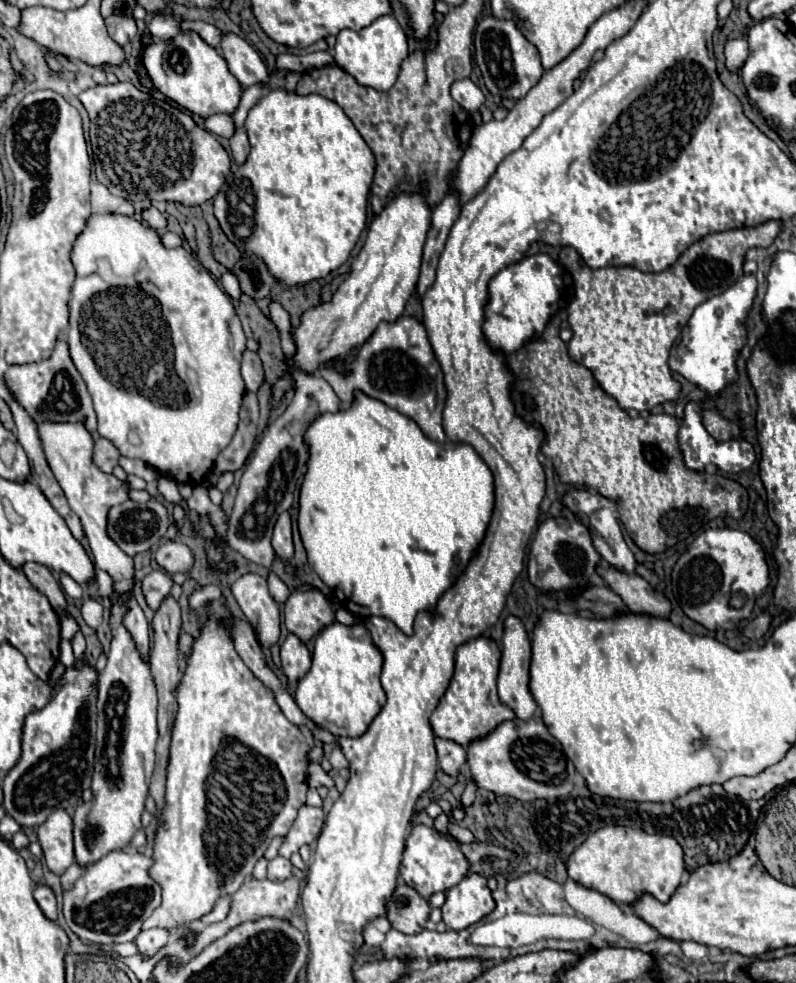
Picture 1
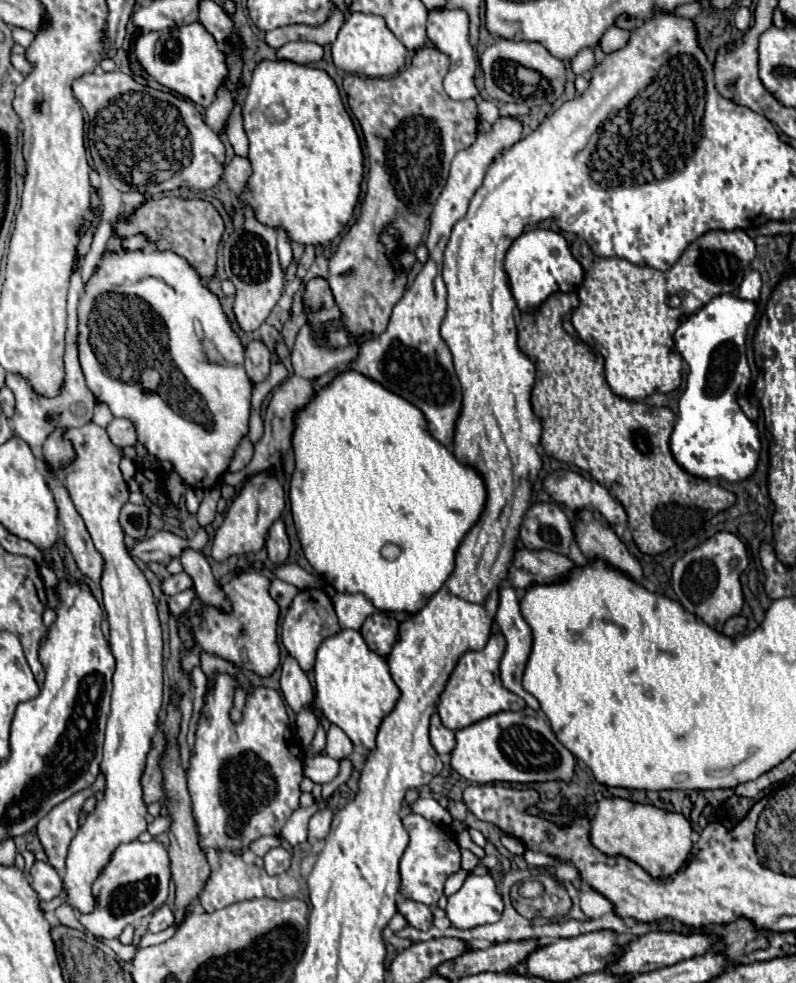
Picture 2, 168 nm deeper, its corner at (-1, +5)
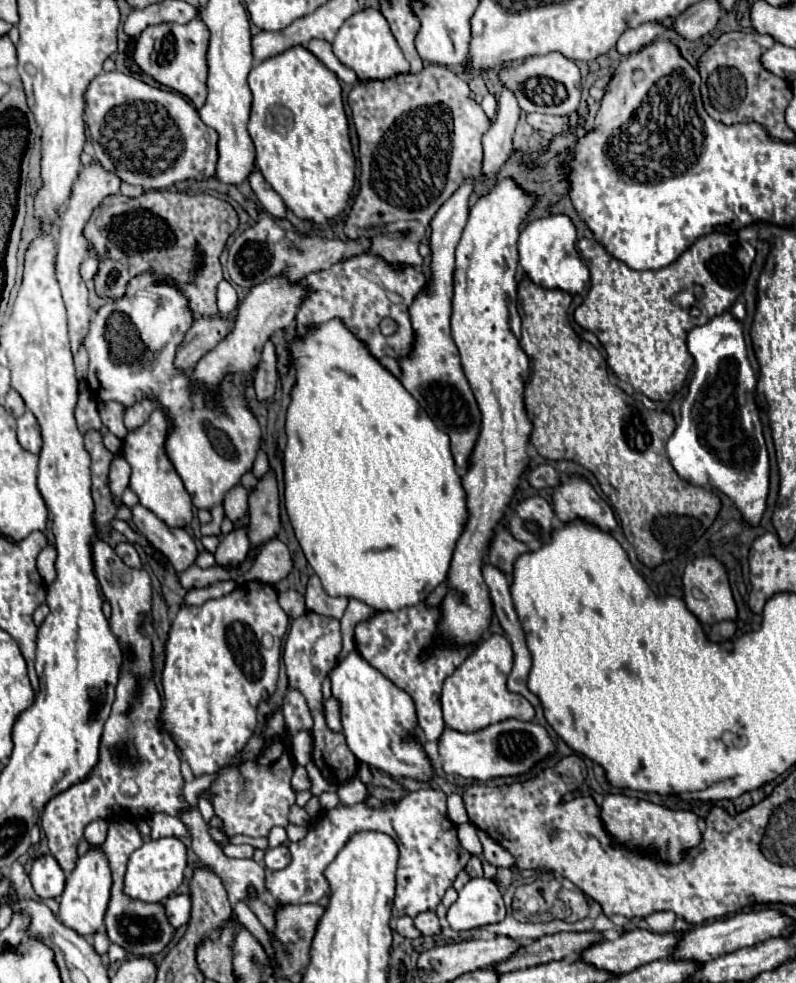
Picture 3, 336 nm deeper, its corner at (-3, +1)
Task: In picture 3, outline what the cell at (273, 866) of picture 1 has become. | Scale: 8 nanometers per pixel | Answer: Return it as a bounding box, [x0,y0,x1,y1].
[265,843,291,871]

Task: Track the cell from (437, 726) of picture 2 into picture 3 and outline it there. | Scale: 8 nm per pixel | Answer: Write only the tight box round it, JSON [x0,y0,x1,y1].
[355,603,477,741]

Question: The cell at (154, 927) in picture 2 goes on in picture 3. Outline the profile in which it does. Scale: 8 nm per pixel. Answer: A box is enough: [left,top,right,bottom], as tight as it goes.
[165,893,191,929]

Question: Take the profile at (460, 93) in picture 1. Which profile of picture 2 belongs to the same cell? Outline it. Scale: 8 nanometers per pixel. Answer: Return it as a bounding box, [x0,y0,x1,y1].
[427,9,479,101]

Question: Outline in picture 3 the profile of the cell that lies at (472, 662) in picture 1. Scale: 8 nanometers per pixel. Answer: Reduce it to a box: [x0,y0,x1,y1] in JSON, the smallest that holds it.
[441,633,535,733]

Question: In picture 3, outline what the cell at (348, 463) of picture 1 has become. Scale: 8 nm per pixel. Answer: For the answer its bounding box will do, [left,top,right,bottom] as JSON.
[282,319,467,611]

